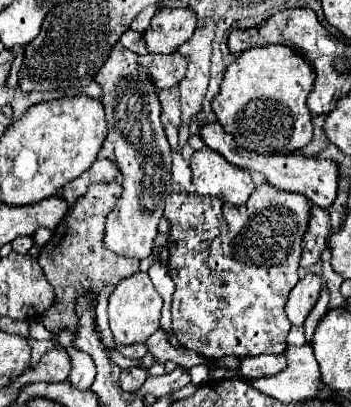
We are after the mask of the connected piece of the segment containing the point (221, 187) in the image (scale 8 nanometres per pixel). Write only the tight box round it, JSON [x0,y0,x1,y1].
[189,147,255,205]

